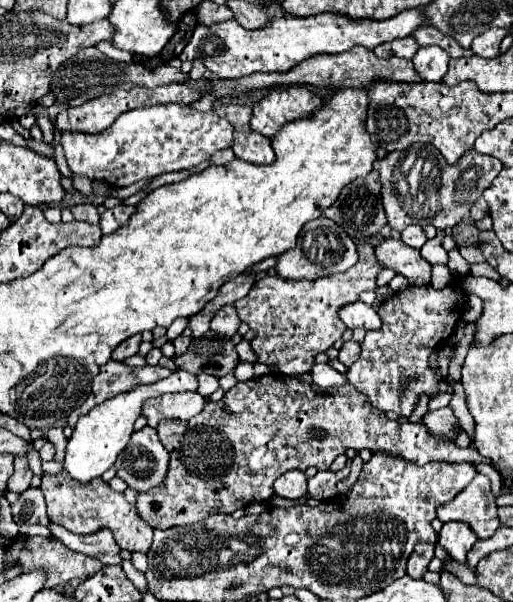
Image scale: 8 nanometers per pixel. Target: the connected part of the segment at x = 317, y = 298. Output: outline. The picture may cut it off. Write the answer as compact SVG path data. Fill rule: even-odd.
M365 242L359 246L359 262L343 274L317 280L283 280L281 276L269 274L259 278L251 292L235 302L239 320L255 332L251 348L257 362L275 366L285 376L311 372L315 356L329 350L347 330L337 316L339 308L355 302L363 290L375 290L379 272L377 260L373 260L373 244Z

